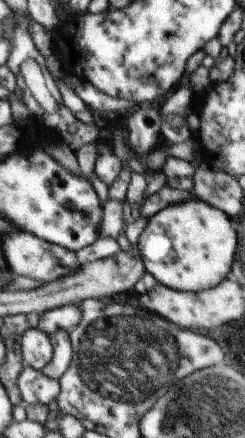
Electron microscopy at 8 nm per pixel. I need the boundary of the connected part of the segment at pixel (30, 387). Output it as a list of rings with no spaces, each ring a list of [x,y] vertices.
[[[23,367],[17,376],[17,387],[24,405],[47,405],[56,399],[59,382],[48,378],[42,371],[32,367]]]

